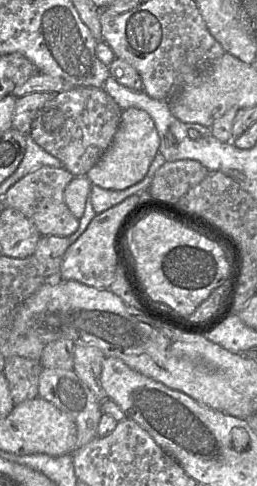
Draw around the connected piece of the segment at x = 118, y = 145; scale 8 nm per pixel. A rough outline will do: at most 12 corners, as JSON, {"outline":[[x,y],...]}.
{"outline":[[122,111],[110,147],[85,174],[92,185],[125,190],[158,152],[152,118]]}

